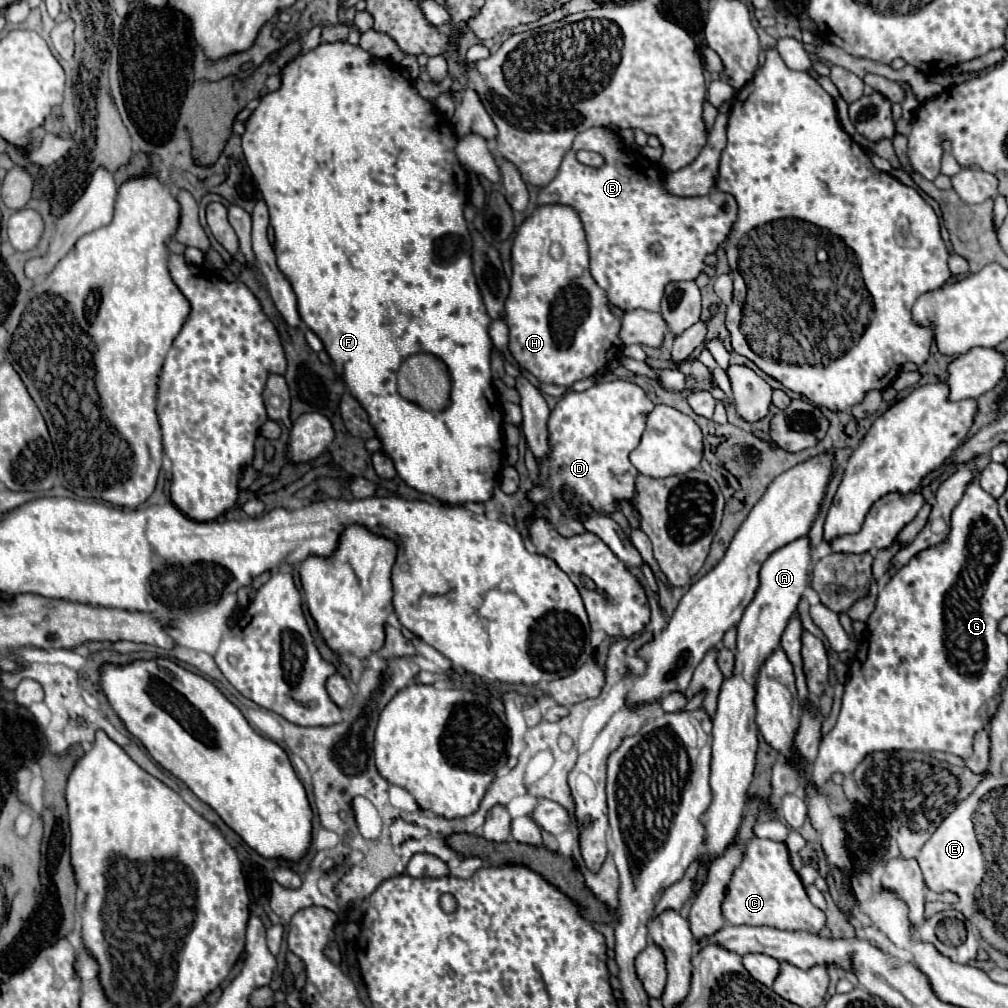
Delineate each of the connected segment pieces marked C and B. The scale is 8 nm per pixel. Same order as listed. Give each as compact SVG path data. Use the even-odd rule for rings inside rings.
M773 840L745 842L743 860L735 868L731 882L727 884L727 894L721 904L721 912L729 924L771 926L787 932L805 930L811 934L819 934L825 926L825 914L811 904L799 874L791 866L785 842Z
M585 130L577 134L573 150L565 154L555 178L539 190L537 200L541 206L563 204L575 208L583 222L585 238L589 244L591 276L605 290L607 300L623 312L637 308L643 308L647 312L659 312L659 302L667 284L679 280L695 280L701 270L713 276L715 270L705 264L705 256L717 250L717 246L727 238L731 226L737 220L737 202L731 194L713 190L707 196L677 198L665 192L661 168L647 158L625 154L619 138L615 134L609 134L609 130ZM577 150L599 152L605 158L605 164L597 168L585 166L577 162Z

